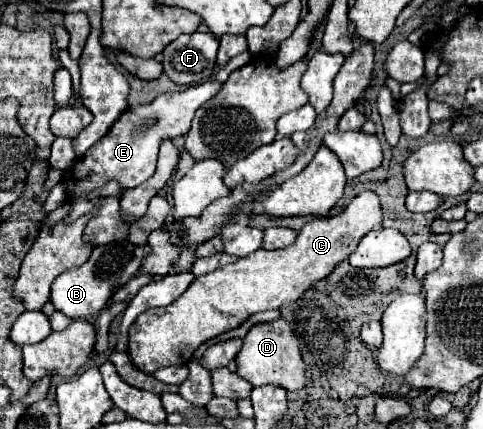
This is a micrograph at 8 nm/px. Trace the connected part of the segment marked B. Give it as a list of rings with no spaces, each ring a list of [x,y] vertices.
[[[119,240],[119,242],[95,246],[85,264],[65,270],[53,282],[51,302],[53,302],[55,310],[63,312],[71,320],[95,316],[97,312],[101,312],[109,304],[111,296],[141,270],[141,260],[145,254],[147,254],[147,246],[135,246],[129,240]]]

